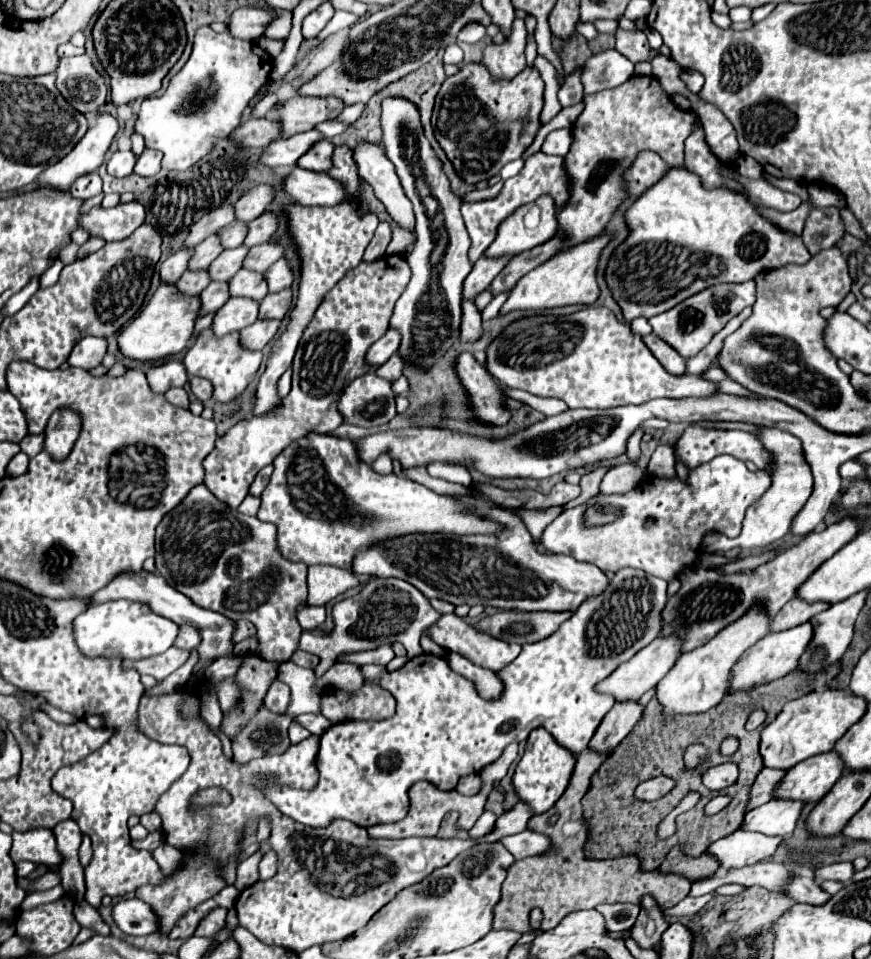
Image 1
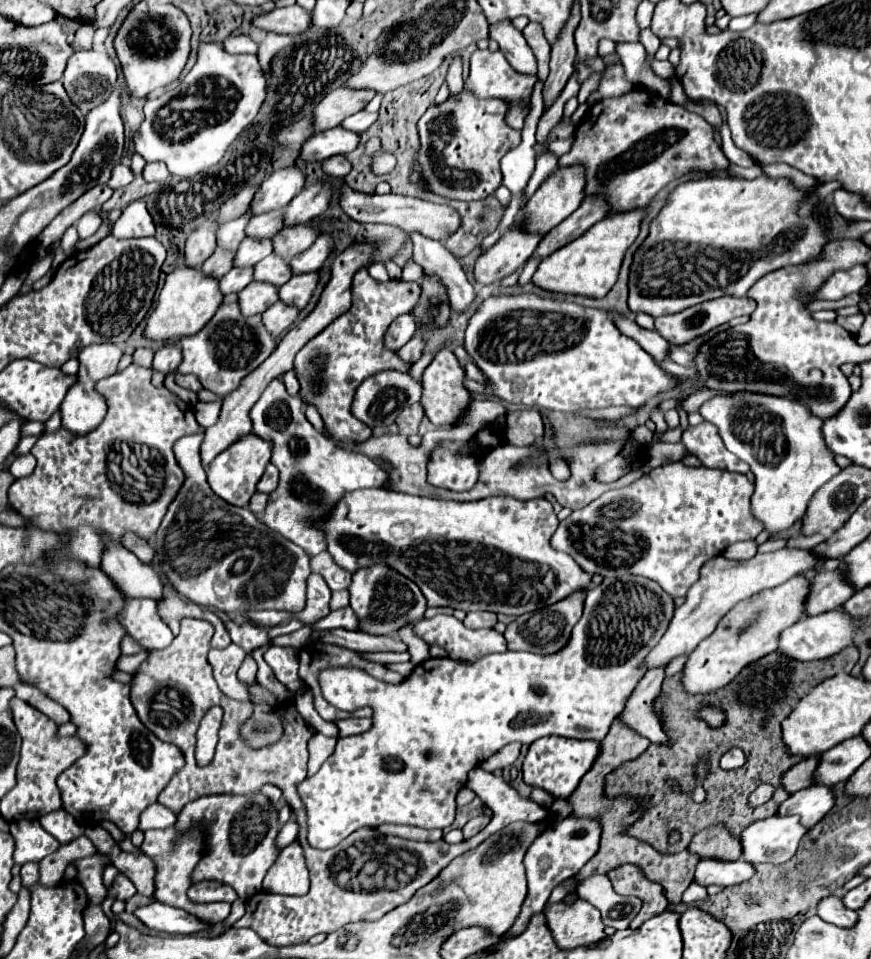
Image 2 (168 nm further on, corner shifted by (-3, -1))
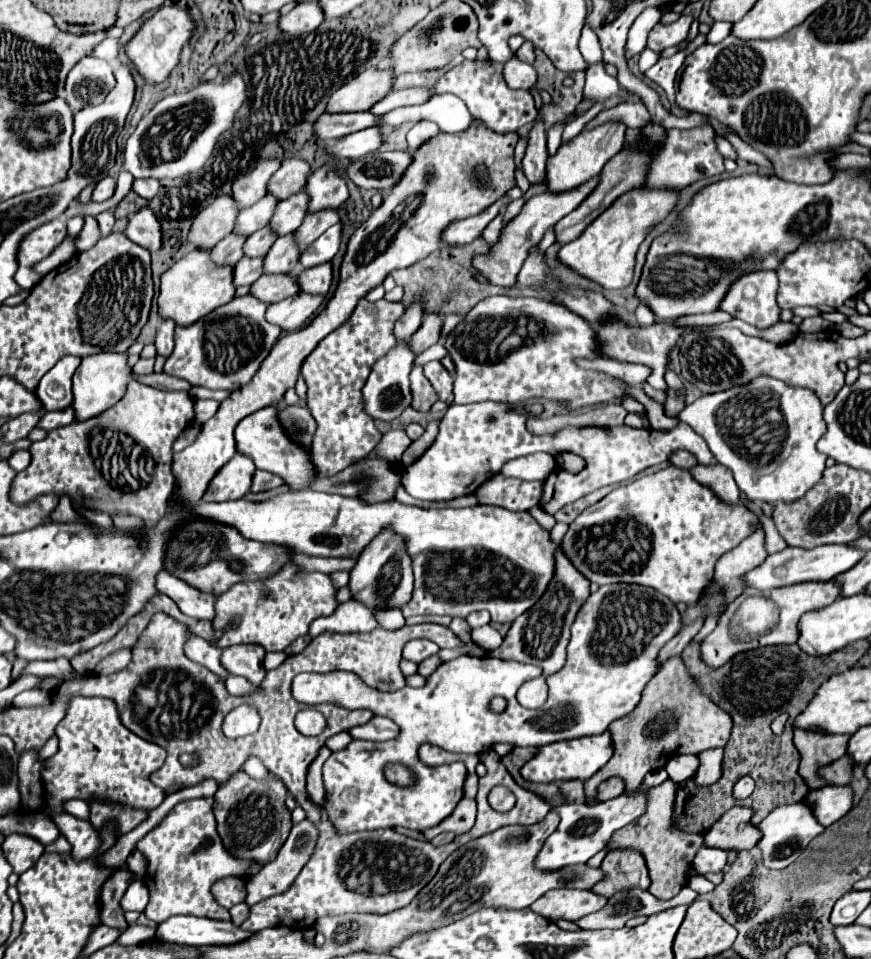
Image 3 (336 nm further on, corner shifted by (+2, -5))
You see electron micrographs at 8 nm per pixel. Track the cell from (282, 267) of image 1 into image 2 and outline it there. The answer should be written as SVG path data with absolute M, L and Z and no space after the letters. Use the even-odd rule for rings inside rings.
M329 233L319 235L317 241L305 253L301 253L289 261L291 275L303 275L303 273L317 271L323 265L323 261L327 259L327 255L331 253L331 249L333 249L331 235Z

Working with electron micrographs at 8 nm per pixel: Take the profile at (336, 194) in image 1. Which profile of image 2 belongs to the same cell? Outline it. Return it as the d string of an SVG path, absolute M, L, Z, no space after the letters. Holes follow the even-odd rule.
M345 181L341 183L339 189L339 205L343 209L343 213L347 213L353 221L359 223L389 223L389 225L397 225L403 231L419 231L425 237L437 239L437 241L445 241L449 235L453 235L459 227L459 215L455 209L451 209L449 205L435 205L429 201L423 201L419 197L405 197L405 195L397 195L397 193L387 193L387 195L369 195L369 193L359 193L355 189L351 189Z

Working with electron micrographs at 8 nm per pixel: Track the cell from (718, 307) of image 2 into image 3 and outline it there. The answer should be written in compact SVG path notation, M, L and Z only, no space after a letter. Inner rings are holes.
M712 311L712 313L702 313L702 315L688 315L676 321L676 325L716 325L730 321L732 317L724 311Z

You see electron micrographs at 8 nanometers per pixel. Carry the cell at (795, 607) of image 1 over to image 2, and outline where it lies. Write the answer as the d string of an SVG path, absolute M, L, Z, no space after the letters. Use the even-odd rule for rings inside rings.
M821 571L821 573L817 573L815 577L811 577L811 589L809 589L809 595L807 595L807 599L805 599L805 615L821 615L821 613L825 613L825 611L833 611L833 609L837 609L837 607L841 607L855 591L853 591L853 587L849 585L849 583L845 583L845 577L843 577L843 573L841 571Z

